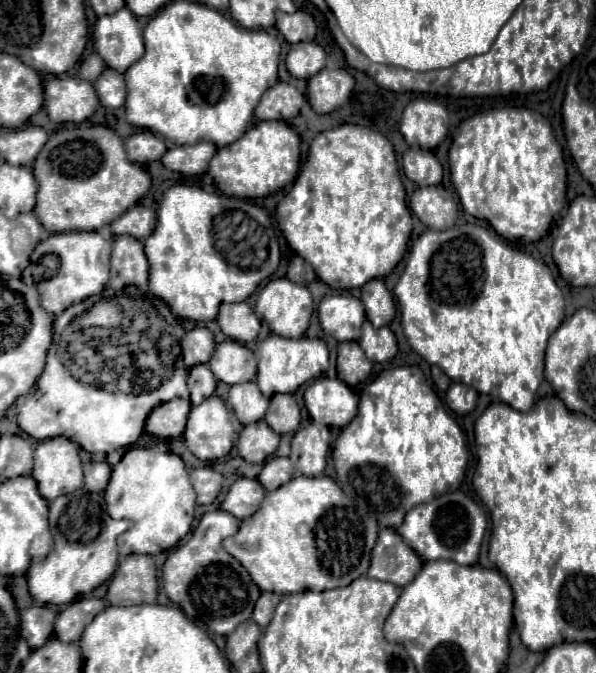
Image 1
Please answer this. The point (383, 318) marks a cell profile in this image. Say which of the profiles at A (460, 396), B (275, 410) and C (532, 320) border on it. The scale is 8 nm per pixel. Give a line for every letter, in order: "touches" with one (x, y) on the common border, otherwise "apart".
A: apart
B: apart
C: touches (395, 301)

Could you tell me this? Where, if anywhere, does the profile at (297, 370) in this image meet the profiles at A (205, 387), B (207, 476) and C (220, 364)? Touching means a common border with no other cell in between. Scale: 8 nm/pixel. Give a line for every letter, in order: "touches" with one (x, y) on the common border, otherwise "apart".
A: apart
B: apart
C: touches (256, 364)

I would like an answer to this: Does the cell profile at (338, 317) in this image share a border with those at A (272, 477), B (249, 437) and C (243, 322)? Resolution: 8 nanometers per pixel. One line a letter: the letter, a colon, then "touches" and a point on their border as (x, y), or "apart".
A: apart
B: apart
C: apart

